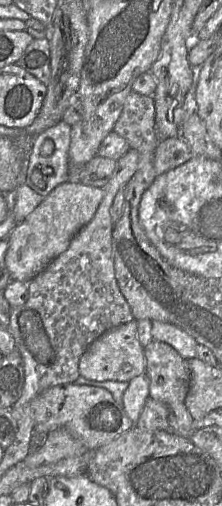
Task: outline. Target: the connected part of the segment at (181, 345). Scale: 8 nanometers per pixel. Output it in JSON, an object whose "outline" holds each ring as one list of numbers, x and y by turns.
{"outline":[[160,321,151,322,151,334,154,341,169,344,186,360,197,357,198,343,192,336,175,325]]}

